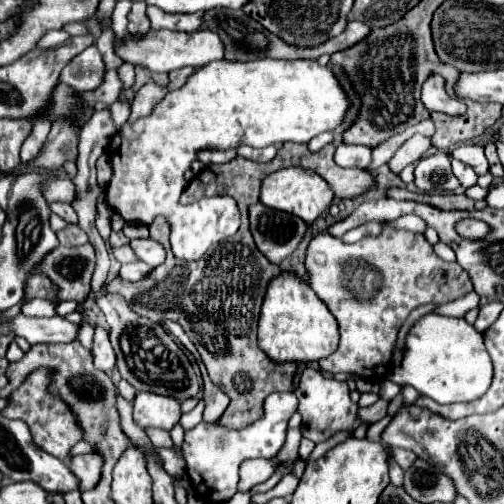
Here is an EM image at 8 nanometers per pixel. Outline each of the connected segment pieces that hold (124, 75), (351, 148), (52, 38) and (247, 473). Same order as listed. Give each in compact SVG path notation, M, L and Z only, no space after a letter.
M123 63L118 68L118 75L120 76L120 80L124 82L124 90L130 88L135 82L135 66L130 63Z
M340 144L336 148L336 164L342 168L362 168L366 170L370 166L372 150L368 146L356 146L356 144Z
M48 32L48 34L44 34L42 38L40 38L40 42L38 42L38 48L52 48L52 46L58 46L58 44L62 44L64 40L68 38L68 34L66 32Z
M264 458L244 460L242 466L240 466L240 484L238 484L238 490L246 492L254 484L260 484L260 482L268 480L274 474L272 466L274 466L274 462L272 460L264 460Z

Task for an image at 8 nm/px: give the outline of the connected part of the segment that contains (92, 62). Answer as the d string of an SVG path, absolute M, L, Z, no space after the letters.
M88 46L64 66L60 80L76 88L78 92L92 92L94 88L98 88L98 84L102 84L104 72L106 64L102 60L102 54L96 46Z

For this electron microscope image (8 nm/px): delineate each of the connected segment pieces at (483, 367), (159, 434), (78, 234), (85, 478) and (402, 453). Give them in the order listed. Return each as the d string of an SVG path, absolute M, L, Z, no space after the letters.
M430 312L412 324L406 336L402 366L392 372L392 380L414 386L422 396L428 396L438 404L472 402L490 388L492 360L484 346L482 334L474 330L472 324L464 318Z
M148 428L148 430L146 430L146 436L148 436L148 438L150 438L150 442L154 444L154 448L160 448L160 442L168 442L168 446L170 446L170 448L174 446L174 444L172 444L170 434L168 434L168 432L164 432L164 430Z
M66 226L58 232L58 240L62 246L82 246L88 242L88 236L78 226Z
M98 452L80 454L72 458L70 470L80 478L80 488L90 490L96 488L98 478L102 478L102 456Z
M394 448L394 450L392 450L392 454L394 454L394 460L400 464L400 468L402 468L402 470L408 470L408 468L414 464L414 460L416 460L416 454L414 454L414 452L410 452L410 450Z

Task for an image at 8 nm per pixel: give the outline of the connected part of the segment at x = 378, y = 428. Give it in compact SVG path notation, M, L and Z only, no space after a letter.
M388 414L388 416L384 416L382 420L374 422L374 424L368 428L368 434L366 434L366 436L368 436L370 440L380 440L380 438L382 438L382 432L384 432L384 430L386 430L386 426L392 422L392 418L394 418L394 416L392 416L392 414Z

